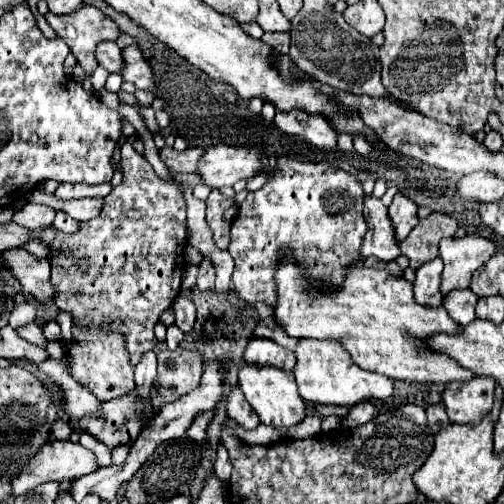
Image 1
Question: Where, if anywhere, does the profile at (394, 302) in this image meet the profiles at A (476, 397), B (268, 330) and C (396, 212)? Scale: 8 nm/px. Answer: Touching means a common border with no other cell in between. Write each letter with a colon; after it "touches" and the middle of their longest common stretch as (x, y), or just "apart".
A: touches (460, 381)
B: touches (284, 328)
C: apart

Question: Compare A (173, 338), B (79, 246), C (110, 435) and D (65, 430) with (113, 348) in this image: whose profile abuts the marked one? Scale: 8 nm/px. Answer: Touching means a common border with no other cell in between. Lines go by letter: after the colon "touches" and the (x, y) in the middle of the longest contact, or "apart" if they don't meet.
A: apart
B: touches (110, 332)
C: touches (119, 397)
D: apart

